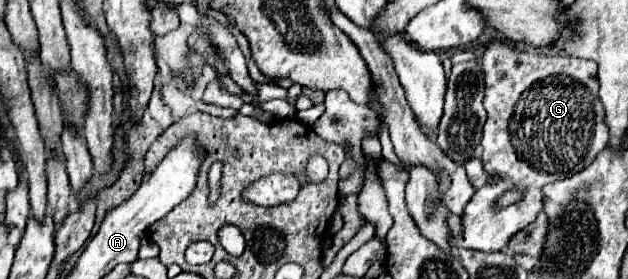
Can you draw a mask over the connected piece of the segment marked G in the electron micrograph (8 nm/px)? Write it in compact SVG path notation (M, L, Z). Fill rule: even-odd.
M493 41L493 43L487 47L485 55L479 59L479 63L481 63L481 69L483 69L483 73L485 73L485 99L483 99L483 105L485 105L485 111L487 111L487 123L485 123L485 127L483 127L483 139L481 139L483 149L485 149L485 151L483 151L483 163L485 163L485 169L487 169L489 173L499 175L499 181L495 181L493 185L481 187L481 189L473 195L473 199L467 203L467 207L463 209L463 215L461 215L461 229L463 229L463 231L461 231L459 237L455 237L455 235L449 233L449 245L451 245L451 247L475 249L475 251L483 251L483 253L495 253L495 251L501 251L517 231L525 229L525 227L533 221L533 217L537 217L537 213L541 211L541 189L543 189L543 185L553 183L553 181L559 181L559 179L565 179L565 177L569 177L569 175L573 175L573 173L585 169L585 167L597 157L597 153L607 147L609 129L605 129L605 121L603 121L605 113L603 113L601 99L597 97L597 65L595 65L593 61L575 59L575 57L539 57L539 55L535 55L535 53L521 53L517 47L507 47L507 45L499 43L499 41ZM511 189L517 191L517 193L521 195L521 199L515 201L515 203L511 203L511 205L507 205L507 207L499 207L499 205L497 205L497 199L499 199L505 191L511 191Z

